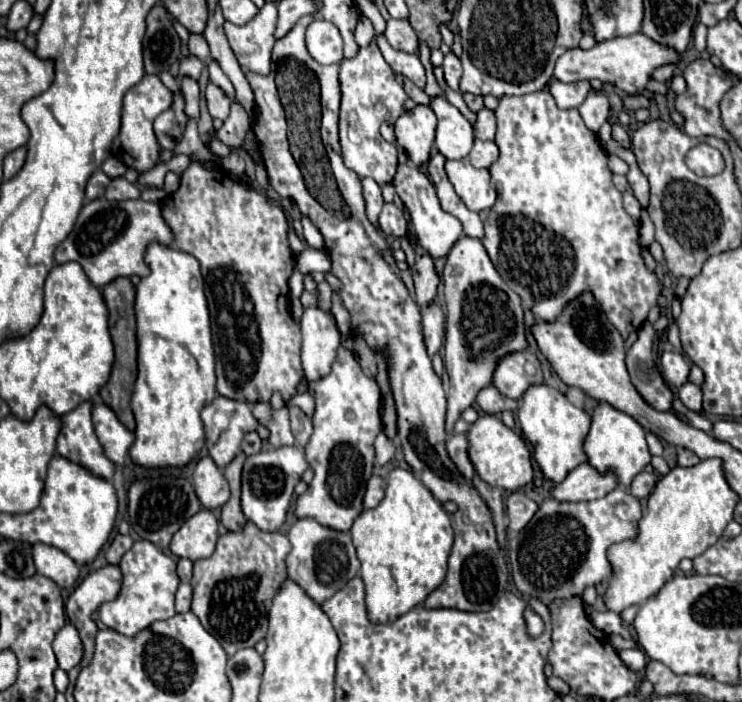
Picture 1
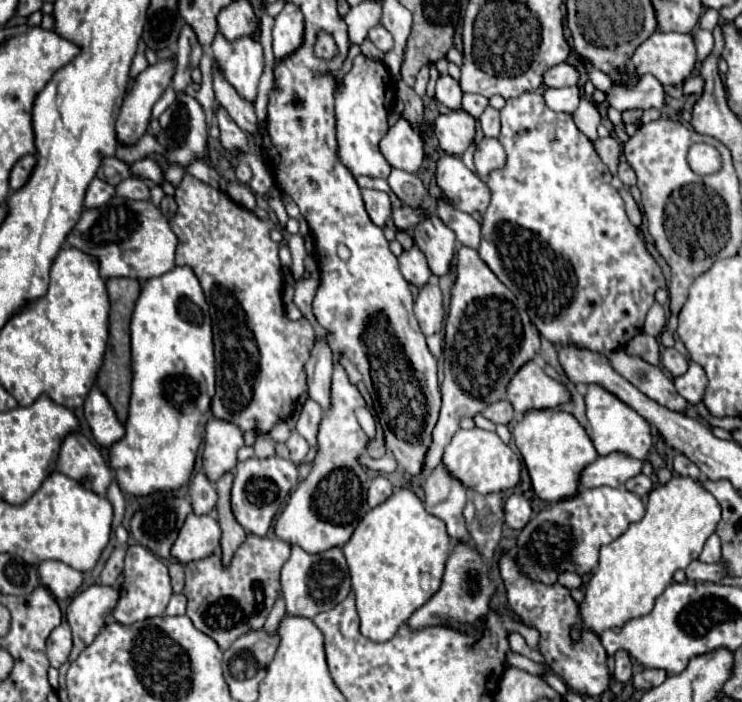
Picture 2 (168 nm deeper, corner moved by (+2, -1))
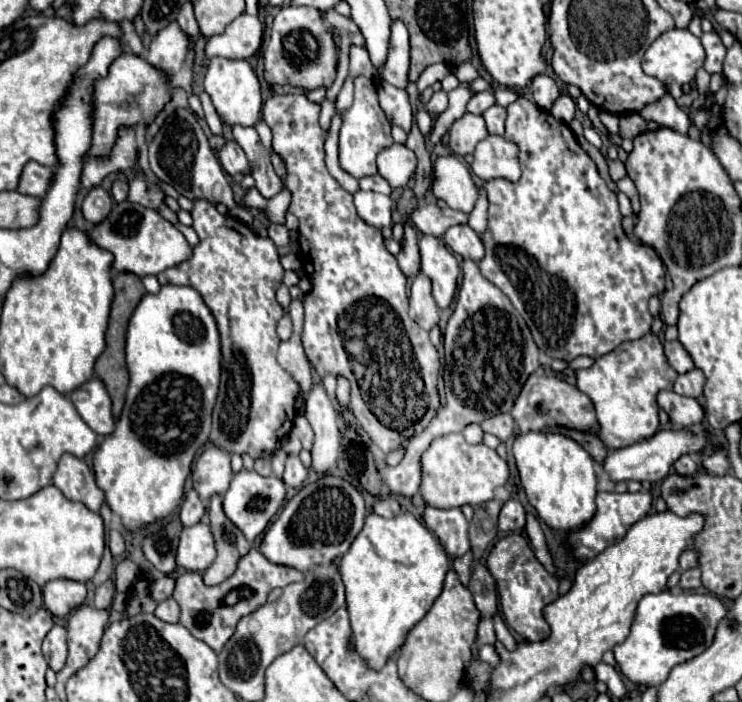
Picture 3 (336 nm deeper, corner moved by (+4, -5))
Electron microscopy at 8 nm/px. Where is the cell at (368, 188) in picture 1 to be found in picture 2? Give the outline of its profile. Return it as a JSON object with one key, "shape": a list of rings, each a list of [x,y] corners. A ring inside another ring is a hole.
{"shape":[[[363,189],[363,201],[367,207],[367,213],[371,217],[371,221],[377,227],[385,227],[385,221],[391,213],[391,203],[389,203],[389,195],[383,191],[375,191],[375,189]]]}

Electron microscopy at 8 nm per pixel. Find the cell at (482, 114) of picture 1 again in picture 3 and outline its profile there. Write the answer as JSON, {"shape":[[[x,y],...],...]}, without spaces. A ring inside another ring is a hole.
{"shape":[[[493,105],[491,109],[487,109],[483,113],[483,119],[485,119],[487,129],[489,129],[491,135],[503,135],[505,119],[507,119],[507,109],[505,107],[499,107],[499,105]]]}

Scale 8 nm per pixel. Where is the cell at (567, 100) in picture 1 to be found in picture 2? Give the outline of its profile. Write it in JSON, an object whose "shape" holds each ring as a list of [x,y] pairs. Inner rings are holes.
{"shape":[[[561,87],[561,89],[545,89],[543,93],[545,103],[553,111],[563,111],[563,113],[573,113],[579,105],[579,87]]]}

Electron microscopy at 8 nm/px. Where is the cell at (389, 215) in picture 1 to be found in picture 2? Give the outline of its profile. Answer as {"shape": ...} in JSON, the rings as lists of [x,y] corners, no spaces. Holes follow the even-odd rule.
{"shape":[[[399,207],[399,209],[393,209],[391,211],[391,221],[395,223],[397,229],[401,231],[411,231],[419,219],[423,217],[425,209],[411,209],[411,207]]]}

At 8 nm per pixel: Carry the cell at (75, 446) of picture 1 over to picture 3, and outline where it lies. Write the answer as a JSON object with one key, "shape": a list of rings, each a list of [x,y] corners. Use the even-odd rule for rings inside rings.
{"shape":[[[63,455],[59,459],[57,471],[53,475],[53,485],[69,499],[83,503],[93,513],[99,511],[99,507],[105,501],[103,491],[97,487],[93,471],[77,457]]]}

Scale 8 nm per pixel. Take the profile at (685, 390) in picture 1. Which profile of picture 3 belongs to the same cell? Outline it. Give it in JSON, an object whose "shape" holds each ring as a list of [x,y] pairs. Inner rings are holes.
{"shape":[[[691,369],[691,371],[687,371],[687,373],[683,373],[683,375],[677,377],[677,381],[675,381],[675,393],[699,399],[703,395],[703,385],[705,385],[703,373],[699,369]]]}

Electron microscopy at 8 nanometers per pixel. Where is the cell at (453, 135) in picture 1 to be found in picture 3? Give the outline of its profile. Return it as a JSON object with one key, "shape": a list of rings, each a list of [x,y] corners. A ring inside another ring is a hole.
{"shape":[[[465,113],[461,119],[457,119],[449,129],[449,147],[457,155],[467,155],[475,151],[475,145],[485,139],[487,127],[481,115]]]}

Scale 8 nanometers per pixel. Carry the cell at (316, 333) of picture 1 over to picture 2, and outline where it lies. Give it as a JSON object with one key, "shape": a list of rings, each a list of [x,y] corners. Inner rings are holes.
{"shape":[[[325,337],[317,339],[311,357],[305,363],[309,397],[315,399],[323,409],[329,407],[329,385],[331,385],[331,369],[333,369],[333,351]]]}

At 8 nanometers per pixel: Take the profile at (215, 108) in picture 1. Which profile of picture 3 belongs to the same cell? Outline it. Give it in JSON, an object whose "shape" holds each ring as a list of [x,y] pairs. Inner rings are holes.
{"shape":[[[227,141],[227,145],[219,151],[219,161],[229,175],[237,175],[237,173],[247,175],[249,173],[249,161],[247,161],[243,149],[235,141]]]}

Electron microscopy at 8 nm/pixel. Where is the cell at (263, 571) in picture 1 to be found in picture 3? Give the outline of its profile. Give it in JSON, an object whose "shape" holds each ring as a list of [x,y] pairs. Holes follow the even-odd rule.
{"shape":[[[251,549],[237,565],[237,571],[233,577],[223,581],[221,585],[207,587],[199,573],[187,571],[175,579],[173,599],[181,607],[181,619],[179,623],[189,629],[189,633],[201,641],[205,641],[215,653],[223,649],[227,639],[233,635],[237,621],[243,615],[253,613],[257,607],[267,603],[267,595],[275,587],[287,587],[289,583],[303,581],[303,573],[291,567],[279,567],[269,563],[257,549]]]}

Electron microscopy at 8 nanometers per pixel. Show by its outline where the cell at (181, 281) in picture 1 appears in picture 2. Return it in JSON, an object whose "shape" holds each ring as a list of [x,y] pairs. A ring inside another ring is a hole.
{"shape":[[[187,265],[145,281],[130,323],[131,395],[125,437],[111,451],[111,467],[127,495],[181,489],[195,465],[209,417],[215,355],[209,305]]]}

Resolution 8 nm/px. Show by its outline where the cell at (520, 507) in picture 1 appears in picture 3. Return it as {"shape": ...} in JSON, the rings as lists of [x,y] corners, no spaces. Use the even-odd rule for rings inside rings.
{"shape":[[[509,499],[499,513],[499,529],[509,533],[509,531],[521,531],[523,527],[525,527],[525,509],[519,501]]]}

